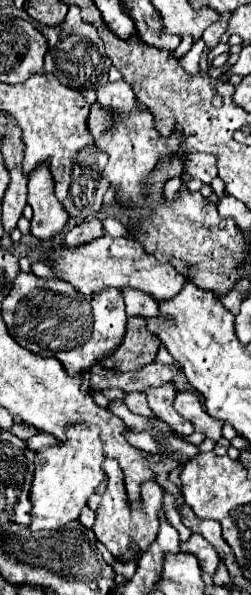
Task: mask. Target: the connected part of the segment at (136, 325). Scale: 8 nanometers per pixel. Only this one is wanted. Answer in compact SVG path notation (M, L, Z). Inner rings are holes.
M142 316L128 318L128 340L124 340L110 356L102 356L98 364L108 370L132 372L154 362L160 340L146 330Z

